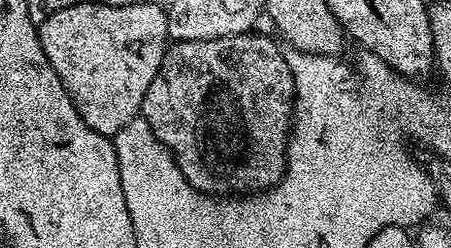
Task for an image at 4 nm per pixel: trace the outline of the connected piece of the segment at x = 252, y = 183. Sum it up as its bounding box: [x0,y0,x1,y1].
[140,32,294,196]

